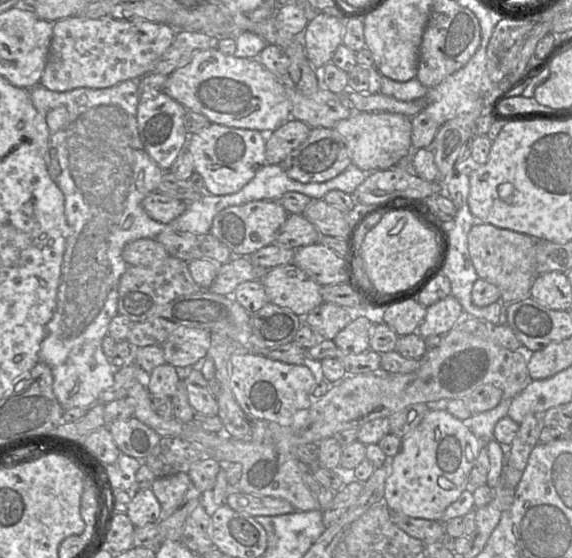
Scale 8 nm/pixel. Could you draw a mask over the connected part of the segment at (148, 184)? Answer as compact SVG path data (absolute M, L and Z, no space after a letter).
M127 80L119 84L116 84L112 87L103 89L77 88L66 92L54 92L46 89L40 84L30 89L30 97L37 111L37 115L34 120L34 125L40 134L49 134L47 142L47 152L45 154L47 170L51 179L55 182L55 184L63 193L65 200L67 237L66 248L61 265L60 283L57 291L57 304L51 320L46 325L46 335L43 341L41 342L39 349L39 362L45 363L51 369L53 375L53 393L64 411L67 411L71 408L90 409L91 406L99 398L100 394L113 385L115 375L117 371L120 369L108 363L107 357L105 356L102 349L102 341L104 337L108 335L108 326L110 321L116 315L118 315L117 303L119 280L128 268L128 264L122 258L122 251L126 244L142 238L154 239L160 233L164 232L190 232L193 234L207 234L210 233L214 217L223 209L228 208L230 206L242 205L252 201L277 200L287 192L298 192L310 197L311 199L317 200L323 199L325 195L331 190L340 190L349 195L352 195L356 188L371 173L363 171L352 164L341 174L332 178L329 181L321 183L301 183L299 181L289 178L280 164L265 164L256 172L254 177L238 192L222 196L214 196L210 194L202 195L202 197L199 200L187 203L187 208L185 212L170 223L163 224L161 222L157 222L146 213L142 206L142 202L148 195L156 192L158 185L165 172L144 150L143 144L139 136L137 126L137 108L140 103L138 87L139 82L137 80Z

